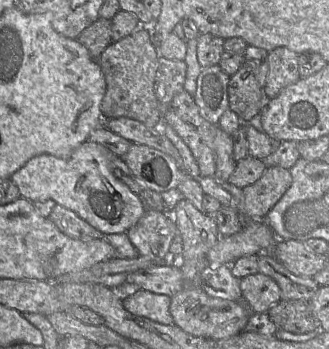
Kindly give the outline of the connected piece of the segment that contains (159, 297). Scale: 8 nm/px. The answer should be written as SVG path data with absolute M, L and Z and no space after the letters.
M137 290L122 299L123 307L130 313L165 325L174 325L170 313L171 297L146 290Z

